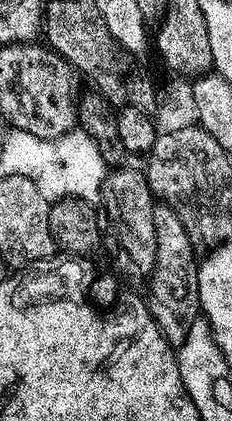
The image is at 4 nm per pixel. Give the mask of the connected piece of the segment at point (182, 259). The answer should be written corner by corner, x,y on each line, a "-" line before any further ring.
156,205
153,224
155,225
156,258
155,266
149,273
151,295
146,295
145,301
151,309
153,320
161,328
168,346
178,348
181,344
185,344
185,336
189,336
189,328
193,328
195,319
201,314
199,304
200,263
195,262
197,252
191,245
191,241
187,239
183,225
166,206

